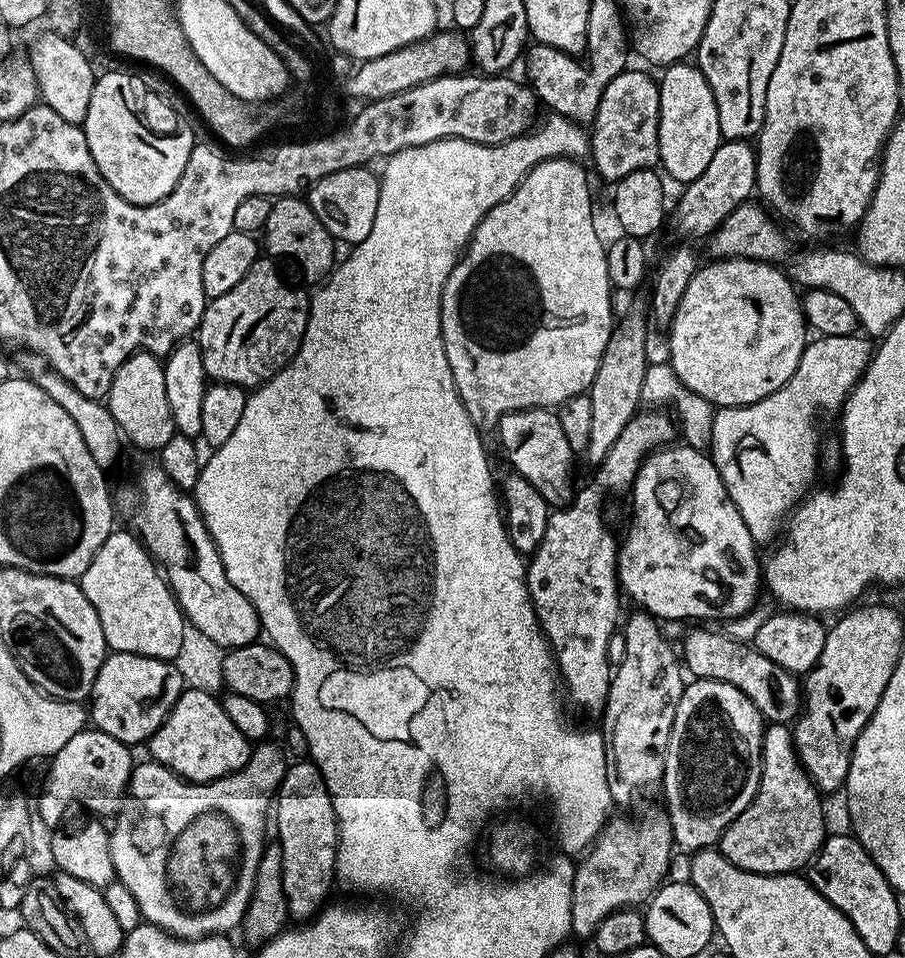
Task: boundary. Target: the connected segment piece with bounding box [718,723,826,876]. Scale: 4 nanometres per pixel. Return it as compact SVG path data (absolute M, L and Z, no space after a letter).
M769 723L764 729L764 741L761 744L760 789L752 799L752 805L742 814L738 814L738 818L734 818L731 824L720 833L719 852L735 868L756 872L759 876L799 873L805 866L811 865L812 857L826 839L824 808L820 805L820 799L822 799L821 793L796 756L796 745L792 742L792 728L787 724Z

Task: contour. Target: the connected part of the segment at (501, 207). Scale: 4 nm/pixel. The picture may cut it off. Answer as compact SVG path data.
M559 156L553 160L544 160L534 166L526 174L524 181L512 191L498 206L494 206L478 222L468 247L454 266L450 278L444 287L440 299L440 321L442 322L442 342L446 346L446 358L450 362L450 370L454 374L454 386L460 395L460 401L466 406L466 414L478 426L484 424L499 425L506 414L517 412L523 408L559 409L570 398L583 396L594 382L594 374L598 374L598 366L602 362L602 354L606 350L606 342L610 342L614 327L612 316L612 280L608 277L608 254L605 241L600 241L596 233L596 224L592 221L592 192L588 189L589 169L583 168L576 158Z

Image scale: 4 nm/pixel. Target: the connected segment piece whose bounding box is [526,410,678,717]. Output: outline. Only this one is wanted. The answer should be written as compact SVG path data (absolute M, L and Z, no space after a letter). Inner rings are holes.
M641 410L634 418L630 418L630 422L626 422L626 430L618 434L618 442L610 446L610 454L606 454L604 461L595 469L596 477L593 478L592 484L586 485L581 492L579 489L565 508L555 509L549 515L546 534L542 534L538 550L531 553L526 564L528 597L532 600L540 629L544 631L548 645L552 648L563 691L566 696L568 691L574 707L581 708L592 716L599 717L606 707L614 671L613 664L608 660L608 643L618 631L618 621L621 619L620 600L622 601L622 589L618 583L618 540L617 537L616 540L612 537L612 532L604 521L604 499L611 492L627 493L635 482L644 459L671 445L677 439L675 436L678 436L678 424L667 411Z

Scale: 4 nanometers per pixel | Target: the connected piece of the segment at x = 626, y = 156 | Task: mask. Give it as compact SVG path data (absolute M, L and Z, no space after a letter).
M625 70L624 72L618 74L618 76L614 78L614 80L610 82L608 86L606 86L605 92L602 94L601 102L598 103L598 110L597 110L595 123L592 124L590 128L590 161L592 160L593 165L591 164L591 167L594 169L594 172L595 172L594 167L596 167L596 172L598 175L601 176L602 179L609 180L609 182L615 182L615 181L621 180L622 178L626 178L626 174L630 174L631 172L633 172L634 170L638 170L639 168L652 168L653 165L655 165L660 158L660 139L658 138L659 129L660 129L660 85L659 83L657 83L655 79L651 80L651 78L648 77L647 74L644 72L632 72L632 70Z

